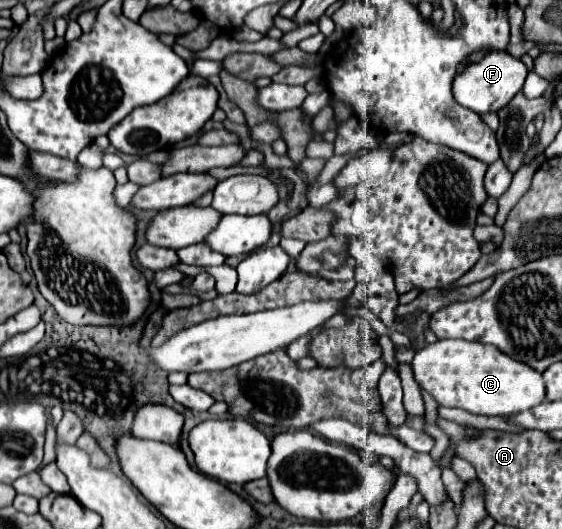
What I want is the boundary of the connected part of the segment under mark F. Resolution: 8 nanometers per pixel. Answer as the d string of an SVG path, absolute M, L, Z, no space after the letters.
M474 52L468 58L468 64L460 66L460 72L454 78L452 92L464 108L470 108L478 114L498 112L522 90L526 74L528 68L508 52Z

